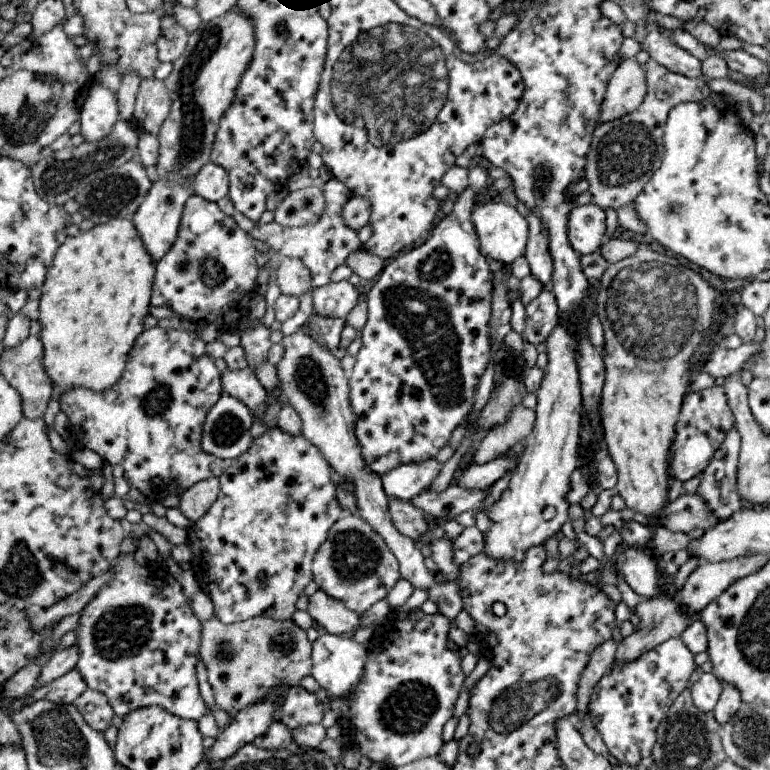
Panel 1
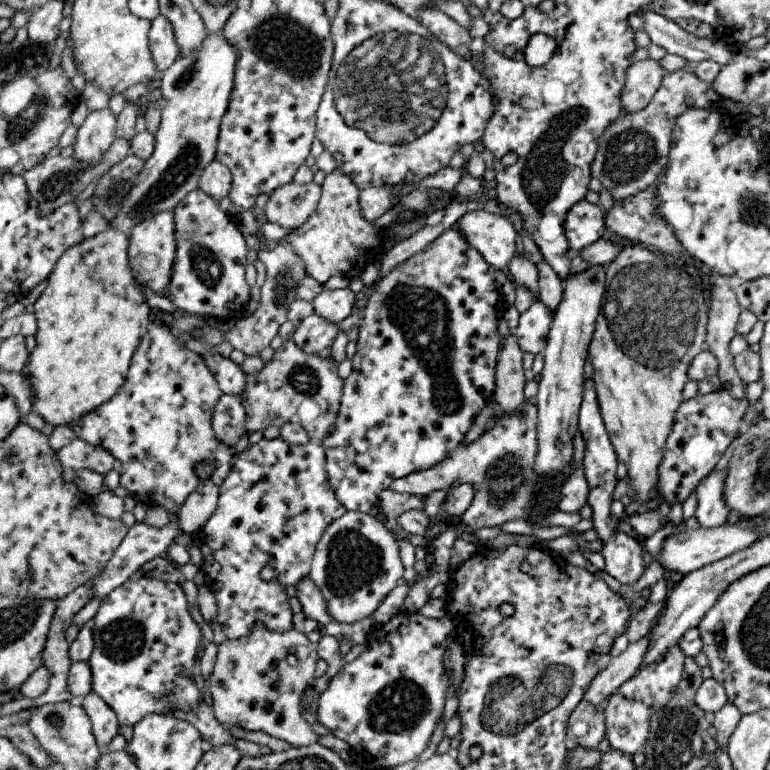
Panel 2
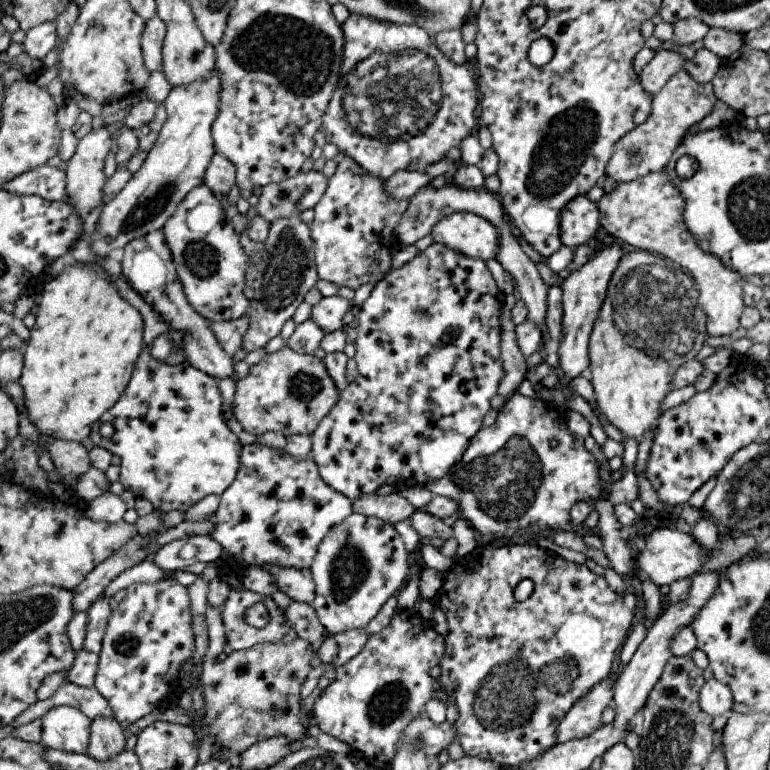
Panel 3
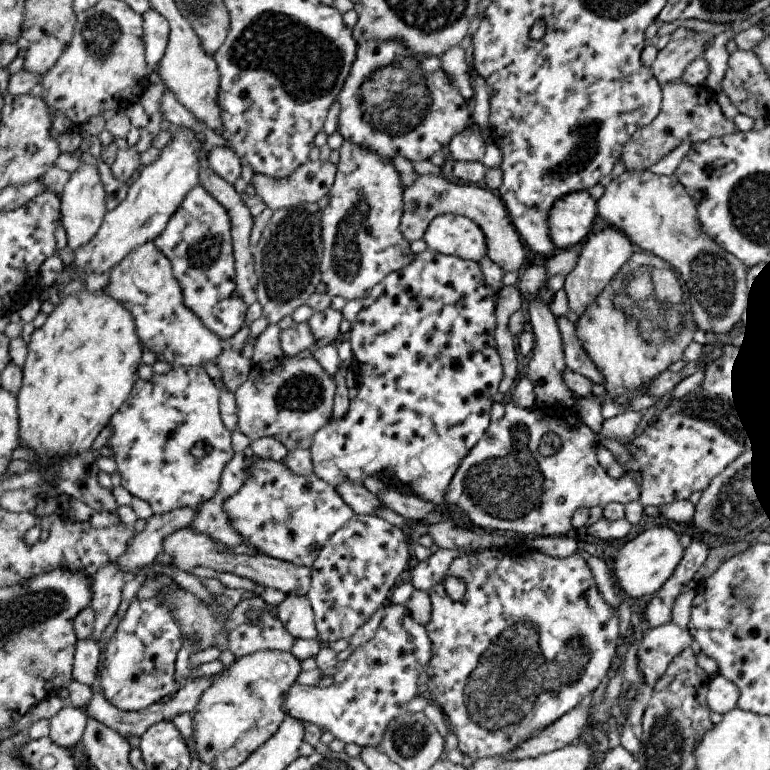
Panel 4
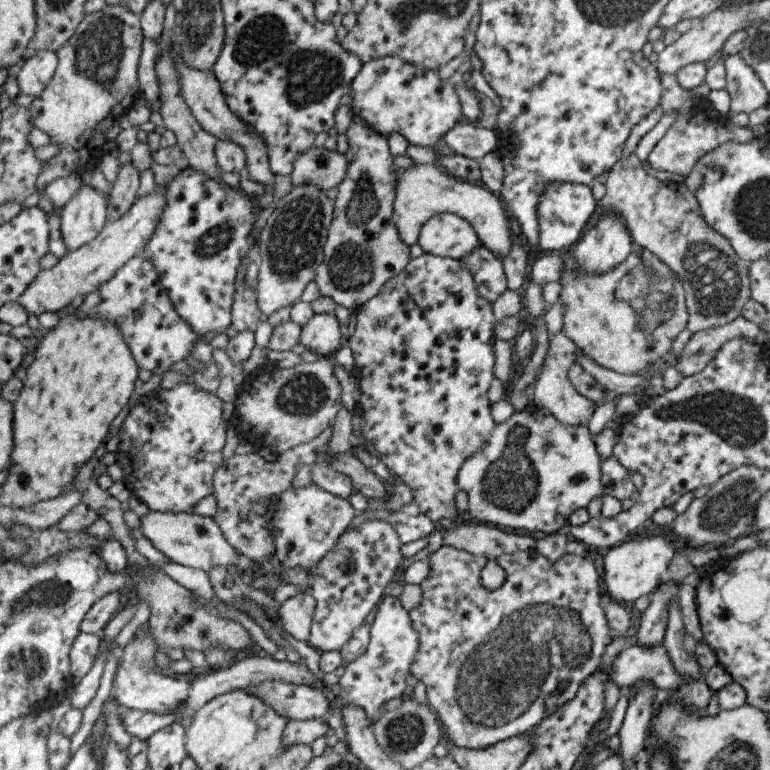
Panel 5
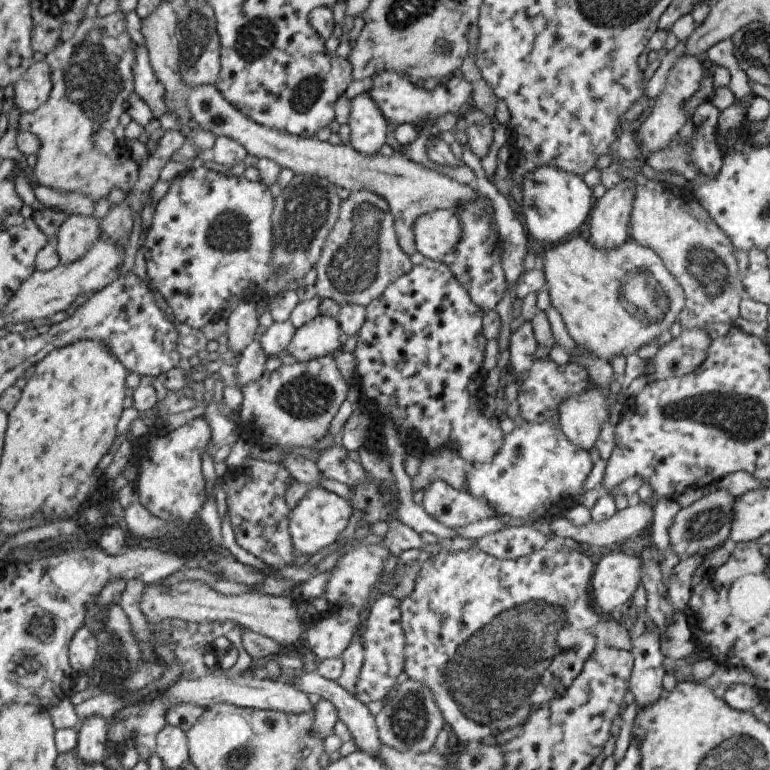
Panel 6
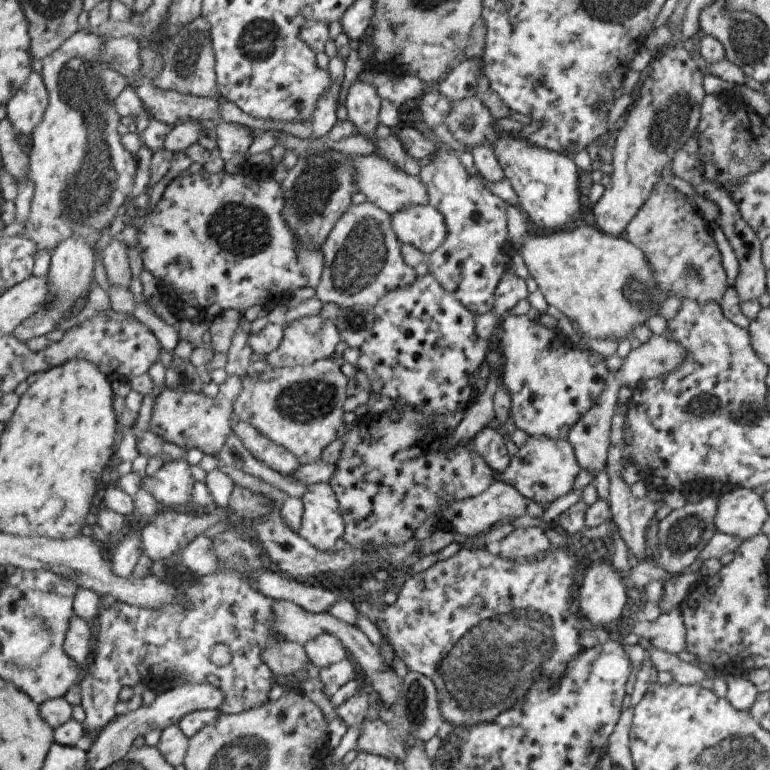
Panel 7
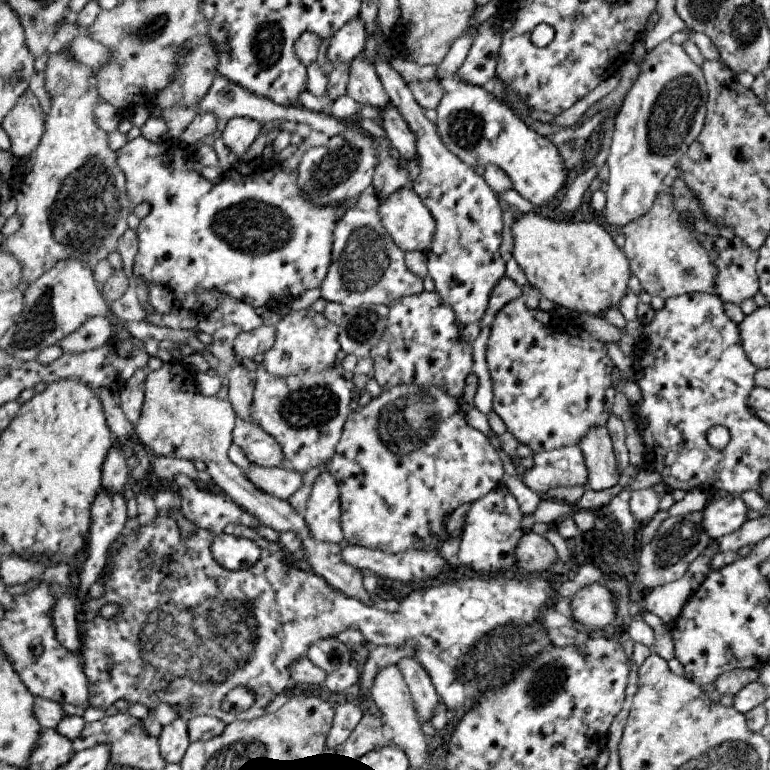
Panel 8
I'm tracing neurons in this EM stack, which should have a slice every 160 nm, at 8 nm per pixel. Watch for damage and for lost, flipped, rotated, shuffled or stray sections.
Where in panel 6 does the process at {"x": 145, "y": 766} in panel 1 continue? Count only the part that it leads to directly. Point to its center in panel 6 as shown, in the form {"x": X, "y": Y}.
{"x": 172, "y": 745}

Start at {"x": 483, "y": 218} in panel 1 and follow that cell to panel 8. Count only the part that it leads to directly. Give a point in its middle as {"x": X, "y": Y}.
{"x": 408, "y": 220}

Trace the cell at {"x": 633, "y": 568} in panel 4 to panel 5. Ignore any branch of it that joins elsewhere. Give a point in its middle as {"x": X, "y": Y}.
{"x": 634, "y": 569}

